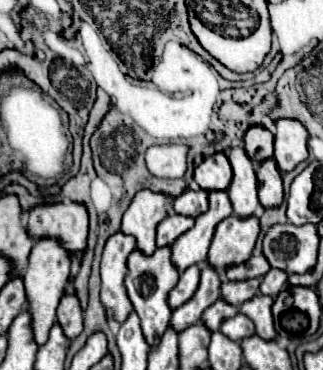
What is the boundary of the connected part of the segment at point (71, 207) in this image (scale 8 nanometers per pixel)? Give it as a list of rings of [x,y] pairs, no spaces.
[[[76,202],[44,204],[30,210],[28,234],[34,240],[54,238],[70,256],[86,250],[88,214]]]

